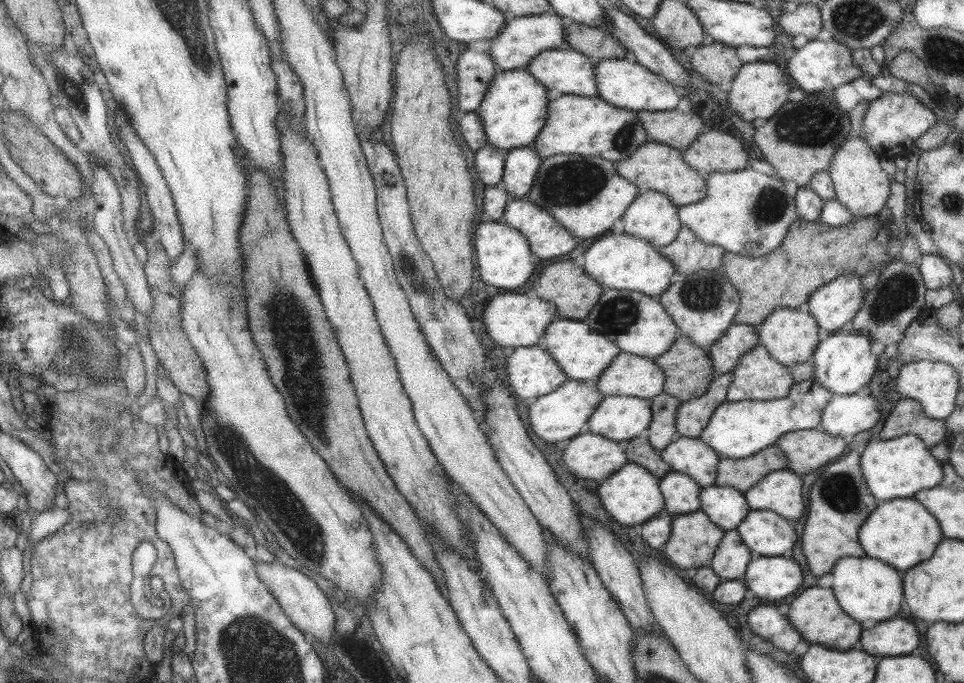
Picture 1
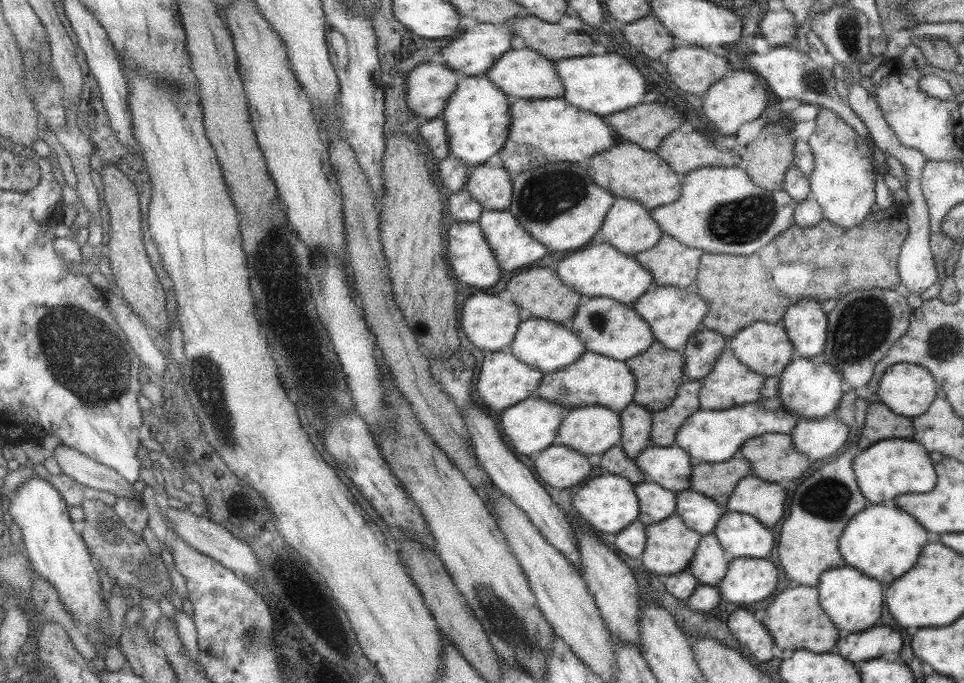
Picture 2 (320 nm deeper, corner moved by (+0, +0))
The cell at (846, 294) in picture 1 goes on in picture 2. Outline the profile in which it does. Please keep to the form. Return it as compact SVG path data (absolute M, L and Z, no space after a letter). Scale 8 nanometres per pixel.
M799 300L789 305L783 313L780 323L796 356L811 358L821 355L827 319L820 305L821 302L813 300Z

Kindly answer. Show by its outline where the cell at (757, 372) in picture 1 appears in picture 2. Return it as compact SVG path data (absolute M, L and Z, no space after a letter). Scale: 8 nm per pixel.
M729 346L719 353L719 356L712 364L711 370L702 378L698 392L699 409L727 409L745 403L752 403L759 400L759 387L763 384L765 376L755 374L744 364L741 364L733 354Z

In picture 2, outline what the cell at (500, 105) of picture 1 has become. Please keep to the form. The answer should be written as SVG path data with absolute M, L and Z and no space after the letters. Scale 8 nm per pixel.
M455 75L455 90L447 97L439 114L447 134L449 157L465 165L482 165L494 161L495 155L505 144L508 131L508 104L505 96L486 76Z

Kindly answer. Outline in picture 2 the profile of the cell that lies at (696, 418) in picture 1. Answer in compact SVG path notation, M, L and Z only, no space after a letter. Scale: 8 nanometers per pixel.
M685 379L679 383L671 404L652 413L648 440L658 447L674 444L675 431L678 431L679 425L683 424L692 412L699 409L698 392L701 383L702 379Z

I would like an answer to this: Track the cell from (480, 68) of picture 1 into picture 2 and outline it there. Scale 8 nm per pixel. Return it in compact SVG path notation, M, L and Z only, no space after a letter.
M418 64L404 82L404 103L420 120L439 116L447 97L455 90L456 73L444 64Z

